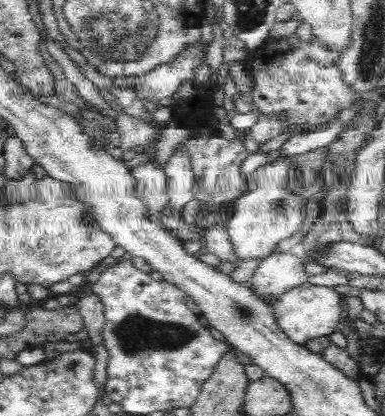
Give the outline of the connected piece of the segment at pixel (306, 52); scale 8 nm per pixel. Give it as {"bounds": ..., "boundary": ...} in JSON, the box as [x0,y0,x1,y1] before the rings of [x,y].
{"bounds":[247,34,359,132],"boundary":[[[295,34],[287,39],[269,37],[265,45],[255,51],[247,62],[248,76],[252,83],[253,105],[265,115],[286,113],[284,115],[286,117],[284,129],[289,129],[291,125],[306,125],[308,131],[311,132],[318,129],[319,123],[323,123],[323,127],[325,127],[331,119],[333,120],[335,113],[351,107],[351,103],[359,97],[343,81],[336,63],[336,55],[327,48],[323,48],[319,44],[301,42]]]}

